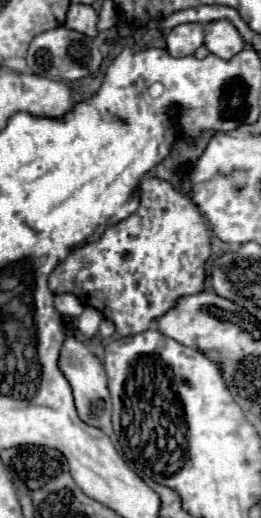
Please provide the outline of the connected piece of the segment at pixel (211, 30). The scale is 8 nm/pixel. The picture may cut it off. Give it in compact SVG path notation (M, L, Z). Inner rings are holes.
M219 19L205 25L205 47L221 59L231 59L245 47L245 43L231 21Z

